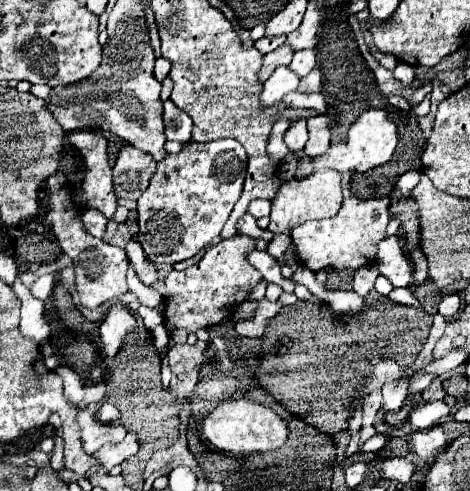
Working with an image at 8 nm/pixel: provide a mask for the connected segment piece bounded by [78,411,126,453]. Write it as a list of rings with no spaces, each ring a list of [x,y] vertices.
[[[82,411],[78,417],[80,423],[80,439],[82,439],[82,449],[86,453],[94,453],[106,443],[116,443],[122,441],[126,435],[126,429],[122,425],[102,425],[94,415],[88,411]]]

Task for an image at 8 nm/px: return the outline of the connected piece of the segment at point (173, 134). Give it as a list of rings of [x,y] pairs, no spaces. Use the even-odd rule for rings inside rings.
[[[164,101],[164,135],[168,141],[188,143],[192,135],[192,119],[186,111],[176,107],[172,101]]]

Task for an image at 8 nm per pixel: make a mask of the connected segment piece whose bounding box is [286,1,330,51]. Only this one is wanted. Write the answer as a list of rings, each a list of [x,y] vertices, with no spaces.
[[[330,1],[326,3],[310,3],[304,19],[300,23],[300,27],[286,37],[286,43],[294,49],[294,51],[302,51],[302,49],[312,49],[318,43],[318,29],[322,25],[322,17],[324,11],[330,7]]]

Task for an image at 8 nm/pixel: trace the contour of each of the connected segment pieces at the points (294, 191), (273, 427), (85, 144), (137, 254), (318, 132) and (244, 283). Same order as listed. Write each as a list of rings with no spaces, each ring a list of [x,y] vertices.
[[[318,169],[318,173],[312,173],[304,181],[288,181],[284,183],[278,191],[276,197],[272,199],[272,211],[270,211],[270,225],[268,231],[272,233],[286,233],[296,225],[302,225],[312,219],[326,219],[334,217],[342,205],[342,187],[340,187],[340,173],[334,169]]]
[[[230,399],[222,401],[202,423],[202,435],[212,449],[222,453],[252,453],[252,451],[272,451],[278,449],[286,437],[286,423],[268,407],[248,401],[248,399]]]
[[[72,131],[68,133],[86,163],[86,175],[80,183],[88,203],[112,219],[116,211],[116,195],[112,191],[112,167],[108,163],[108,139],[100,131]]]
[[[126,241],[126,253],[128,253],[128,259],[130,259],[130,263],[132,263],[138,279],[144,285],[154,285],[158,281],[158,271],[148,261],[148,257],[144,255],[142,247],[138,245],[138,241]]]
[[[316,115],[308,119],[308,143],[304,147],[304,153],[310,157],[324,155],[330,147],[330,129],[328,129],[328,117]]]
[[[234,235],[232,239],[224,239],[210,247],[196,265],[184,271],[170,271],[166,275],[164,283],[168,293],[164,299],[164,321],[174,343],[186,343],[190,333],[220,323],[222,319],[230,317],[242,301],[246,301],[248,291],[262,279],[260,271],[254,269],[246,259],[246,253],[254,247],[254,239],[246,235]]]

